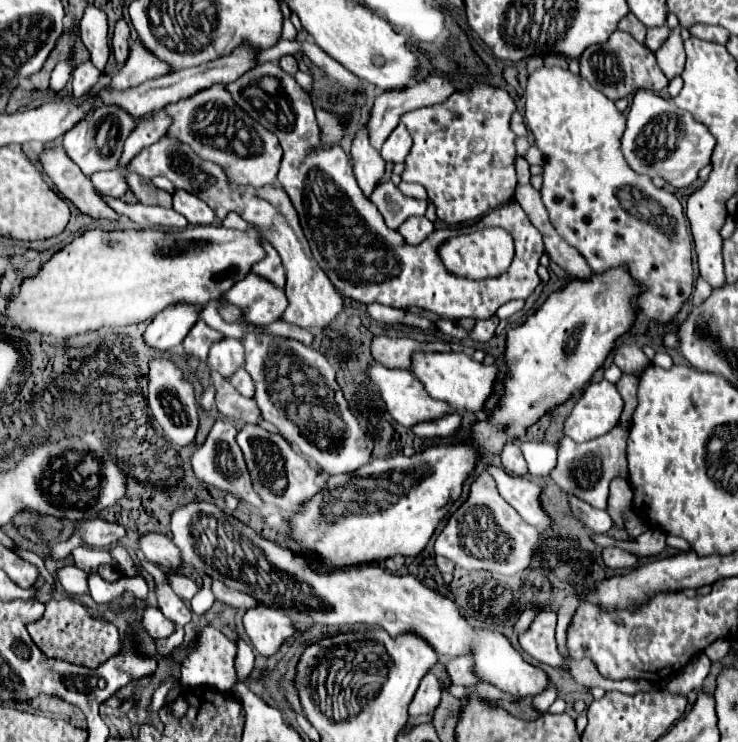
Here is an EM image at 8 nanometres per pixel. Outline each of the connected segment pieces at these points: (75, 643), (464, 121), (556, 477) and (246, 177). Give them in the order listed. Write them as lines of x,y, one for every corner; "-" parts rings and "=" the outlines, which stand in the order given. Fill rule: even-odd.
73,598
47,600
43,617
31,622
27,630
33,642
49,658
63,658
89,668
101,666
105,660
111,658
111,654
119,654
121,650
121,638
117,626
111,622
97,622
95,618
89,618
89,612
79,610
79,602
73,602
-
75,630
83,630
83,632
75,632
=
475,84
473,90
463,90
451,94
445,102
417,108
405,112
401,122
407,126
413,148
405,158
405,172
401,178
405,182
421,184
427,190
427,198
437,208
437,218
447,224
461,224
473,222
489,214
491,210
507,204
517,186
517,172
515,172
515,134
509,128
511,114
515,112
515,102
507,90
489,86
489,84
=
615,426
607,434
587,440
583,444
573,442
571,438
563,436
557,442
557,464
549,472
549,478
567,494
581,498
583,502
606,510
607,498
609,496
609,482
615,476
621,476
627,480
627,458
625,458
625,446
627,446
627,434
629,430
623,426
=
225,86
203,90
183,102
167,106
165,112
173,118
173,126
167,134
189,144
201,158
223,166
227,178
233,184
265,186
275,182
283,156
279,140
275,138
275,134
271,134
259,122
247,116
241,108
237,108

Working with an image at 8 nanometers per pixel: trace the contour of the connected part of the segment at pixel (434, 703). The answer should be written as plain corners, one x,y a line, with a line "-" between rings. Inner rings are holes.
427,672
417,688
417,694
413,702
409,704
409,716
419,716
419,714
431,714
441,702
441,692
439,692
439,682
437,678

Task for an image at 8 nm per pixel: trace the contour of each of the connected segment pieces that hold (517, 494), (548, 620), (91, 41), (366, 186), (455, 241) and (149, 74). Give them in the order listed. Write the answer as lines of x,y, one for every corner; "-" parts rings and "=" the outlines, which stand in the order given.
489,468
491,476
497,482
499,494
521,514
521,518
535,526
541,534
547,532
553,526
551,516
543,510
541,506
541,484
531,482
527,478
519,478
519,476
511,476
501,468
=
543,610
531,624
531,628
519,634
519,644
523,644
525,652
545,668
563,666
567,660
561,658
555,644
555,624
557,612
=
95,6
85,8
81,18
81,40
91,54
91,62
103,70
109,58
109,40
107,40
109,20
107,14
=
363,126
351,144
351,156
353,156
353,170
359,182
359,188
365,196
369,196
377,182
383,178
385,172
385,160
379,156
379,152
369,144
367,128
=
503,228
477,230
477,232
471,232
471,234
463,234
463,236
447,240
439,248
439,254
443,258
443,264
459,276
467,276
467,278
473,278
473,280
475,278
499,276
499,274
503,274
503,270
507,270
507,266
513,260
513,238
=
133,40
131,54
129,54
127,62
121,66
121,70
117,70
111,86
125,90
125,88
143,84
145,80
169,74
169,72
171,72
171,68
163,60
155,58
139,40

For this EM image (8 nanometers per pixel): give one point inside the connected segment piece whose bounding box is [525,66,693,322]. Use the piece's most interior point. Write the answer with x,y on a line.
614,217

